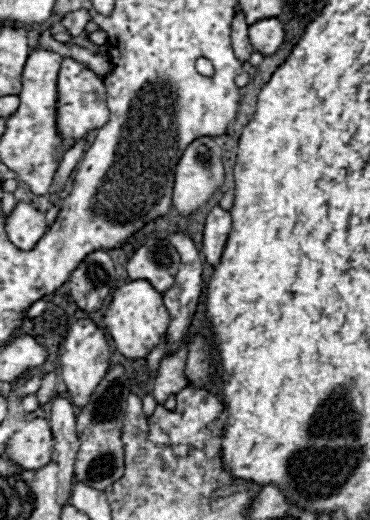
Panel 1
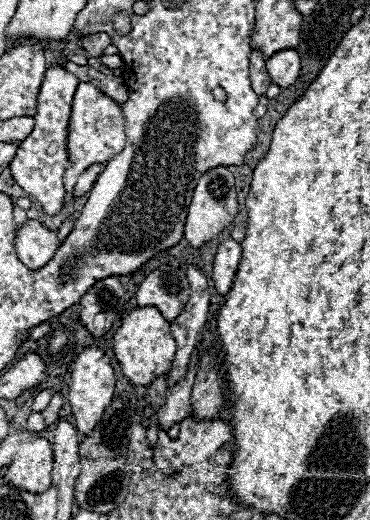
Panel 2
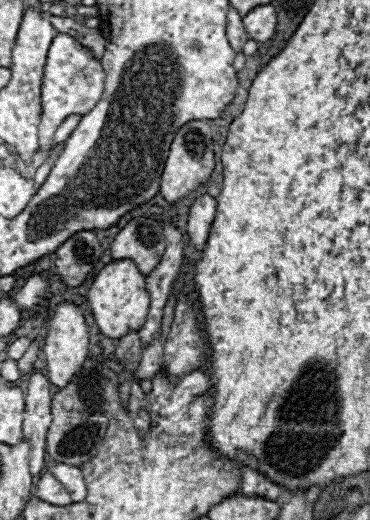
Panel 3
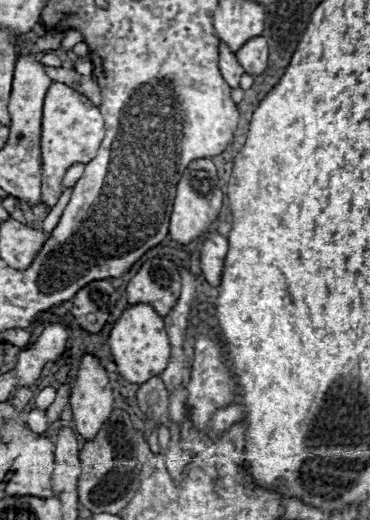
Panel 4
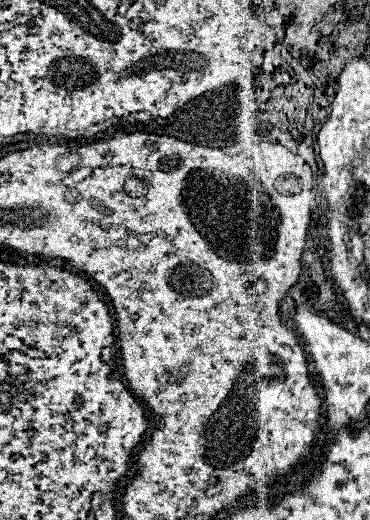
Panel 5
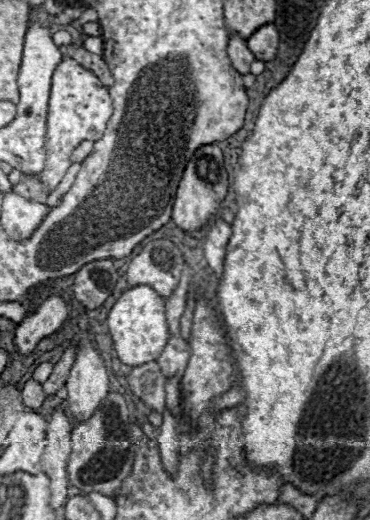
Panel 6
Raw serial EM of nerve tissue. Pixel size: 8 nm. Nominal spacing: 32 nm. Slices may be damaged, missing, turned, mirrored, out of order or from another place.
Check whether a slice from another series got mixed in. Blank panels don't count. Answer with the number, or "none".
5

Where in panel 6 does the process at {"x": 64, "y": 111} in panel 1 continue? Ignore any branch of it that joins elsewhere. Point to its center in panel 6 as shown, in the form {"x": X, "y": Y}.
{"x": 80, "y": 107}

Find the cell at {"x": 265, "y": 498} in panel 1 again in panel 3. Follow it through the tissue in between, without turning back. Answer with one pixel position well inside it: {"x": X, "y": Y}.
{"x": 252, "y": 484}

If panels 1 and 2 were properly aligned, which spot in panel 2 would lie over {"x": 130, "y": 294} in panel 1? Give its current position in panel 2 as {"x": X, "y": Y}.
{"x": 138, "y": 319}

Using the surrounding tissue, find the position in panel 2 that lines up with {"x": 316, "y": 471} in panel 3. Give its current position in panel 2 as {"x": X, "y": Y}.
{"x": 343, "y": 518}

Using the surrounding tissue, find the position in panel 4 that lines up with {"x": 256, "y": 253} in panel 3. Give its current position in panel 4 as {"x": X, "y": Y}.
{"x": 271, "y": 283}

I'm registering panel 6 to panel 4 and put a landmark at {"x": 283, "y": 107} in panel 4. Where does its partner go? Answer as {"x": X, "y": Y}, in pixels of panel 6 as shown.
{"x": 292, "y": 94}

